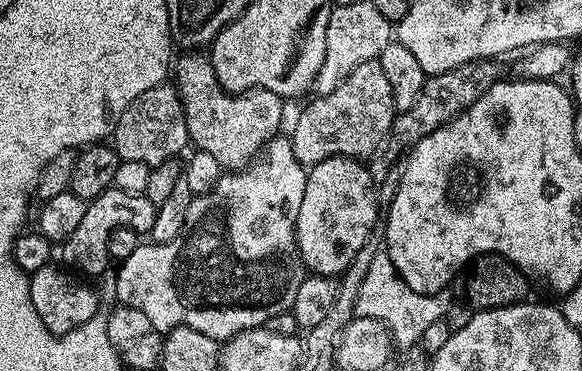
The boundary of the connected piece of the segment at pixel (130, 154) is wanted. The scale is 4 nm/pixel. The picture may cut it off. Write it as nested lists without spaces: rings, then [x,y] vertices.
[[[163,82],[138,95],[124,110],[112,130],[112,147],[119,159],[142,161],[154,167],[162,161],[175,159],[190,144],[183,104],[175,85]]]

